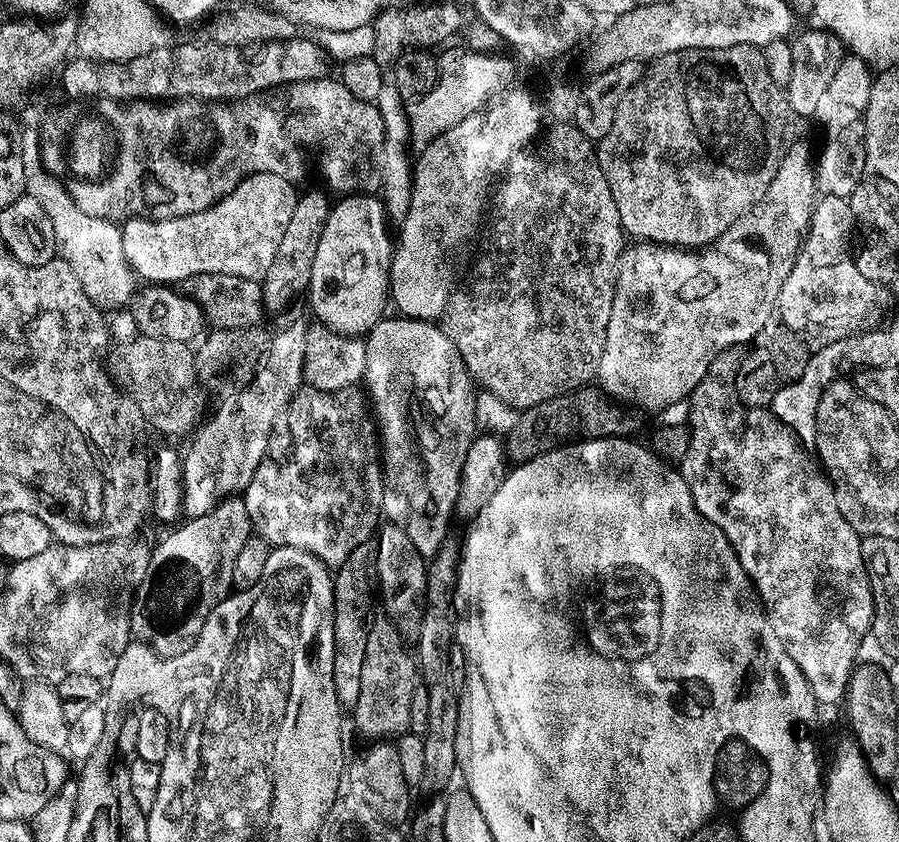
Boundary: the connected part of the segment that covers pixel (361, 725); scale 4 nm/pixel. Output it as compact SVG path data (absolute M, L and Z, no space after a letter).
M377 615L376 621L369 623L366 628L366 650L362 658L362 682L358 682L358 702L350 709L350 716L356 723L356 728L372 742L384 742L389 738L399 738L409 731L410 698L414 698L418 680L418 665L400 641L401 631L387 616Z

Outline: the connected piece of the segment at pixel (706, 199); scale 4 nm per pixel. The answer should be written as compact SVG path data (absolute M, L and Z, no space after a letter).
M743 44L678 50L651 61L644 77L618 102L610 134L595 145L596 160L618 206L620 225L633 241L707 246L770 190L782 158L797 139L796 124L785 89L770 78L761 49Z

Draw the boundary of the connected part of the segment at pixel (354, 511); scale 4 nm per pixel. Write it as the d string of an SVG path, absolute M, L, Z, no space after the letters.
M305 387L297 392L292 401L284 407L282 414L278 414L278 418L272 427L272 433L268 438L264 457L258 462L258 470L254 470L250 482L242 489L242 499L246 506L246 514L250 516L253 533L261 536L268 545L272 548L306 550L310 554L314 554L314 558L318 558L328 569L335 570L343 566L346 558L350 558L350 554L360 552L367 540L369 543L373 539L374 533L378 528L376 512L378 516L378 509L382 504L383 490L382 452L378 447L377 437L374 435L374 420L370 415L370 404L366 399L365 393L359 387L343 388L337 392L323 392L322 390Z

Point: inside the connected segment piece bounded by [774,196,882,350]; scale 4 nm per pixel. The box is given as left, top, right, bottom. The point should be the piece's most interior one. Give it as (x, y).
(823, 300)

